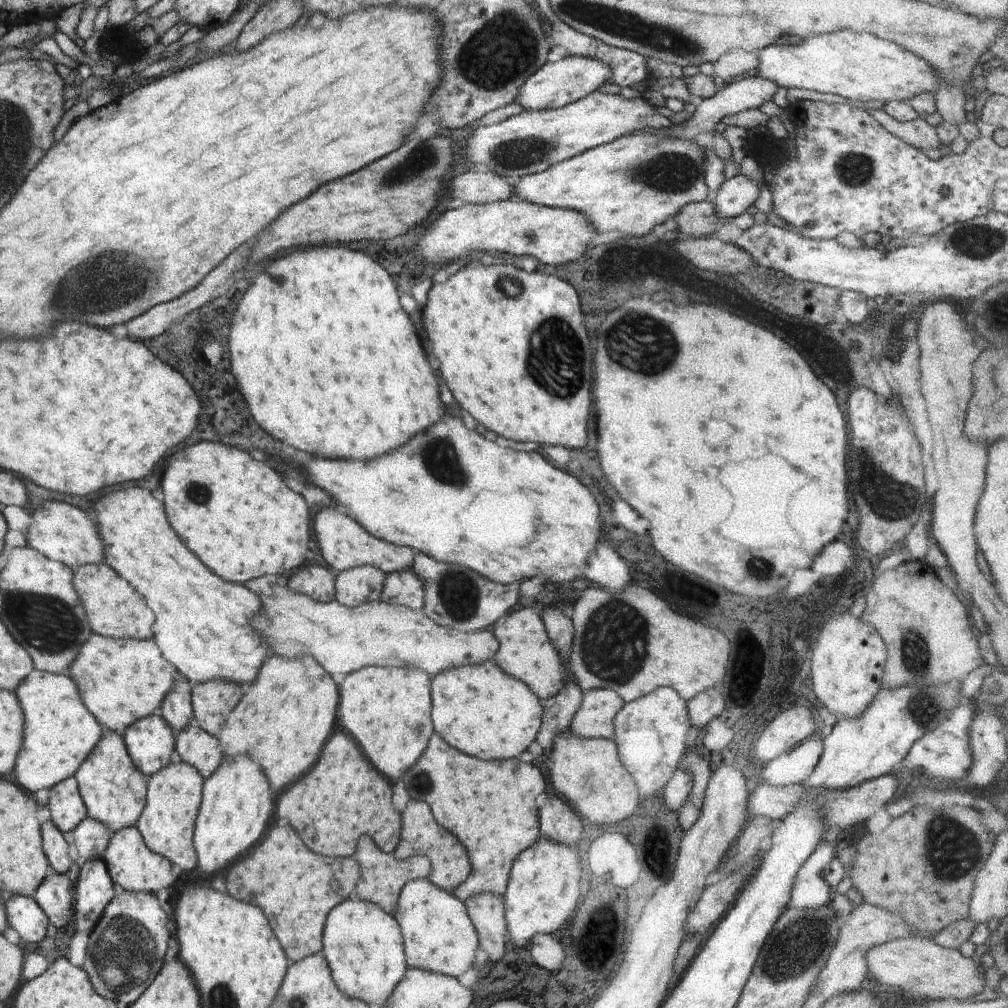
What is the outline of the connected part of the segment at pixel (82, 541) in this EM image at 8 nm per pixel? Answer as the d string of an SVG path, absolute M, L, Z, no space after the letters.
M50 500L30 512L32 524L26 532L26 544L38 549L53 561L68 565L73 571L84 564L98 564L104 561L104 543L100 540L98 526L88 514L66 502Z

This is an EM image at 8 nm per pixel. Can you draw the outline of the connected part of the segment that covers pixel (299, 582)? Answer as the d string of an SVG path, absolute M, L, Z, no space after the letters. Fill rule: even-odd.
M308 565L284 582L296 594L306 594L314 600L330 602L335 598L335 575L320 565Z

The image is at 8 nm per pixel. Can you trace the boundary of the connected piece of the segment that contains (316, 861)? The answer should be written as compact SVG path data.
M278 826L256 846L254 854L228 870L226 888L232 898L264 910L288 960L298 962L322 951L322 924L328 912L352 897L358 880L360 867L355 858L342 860L314 854L290 826Z

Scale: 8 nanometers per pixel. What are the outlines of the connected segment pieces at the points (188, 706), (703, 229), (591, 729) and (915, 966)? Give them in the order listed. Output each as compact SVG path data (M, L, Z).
M184 676L176 678L174 688L168 692L168 696L160 706L162 716L174 730L174 734L182 732L188 724L193 723L190 685Z
M711 199L700 203L689 203L673 218L677 226L676 235L684 237L712 236L712 233L726 222L733 222L732 217L728 221L726 219L720 220L715 214Z
M609 689L584 691L580 709L571 721L568 732L580 739L614 741L613 721L624 704L620 696Z
M903 937L875 945L865 953L869 976L894 987L914 1001L930 999L971 999L983 990L985 978L980 977L975 958L965 958L958 949L948 949L926 937Z

